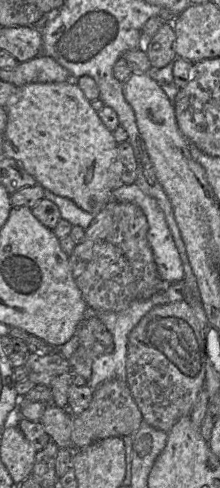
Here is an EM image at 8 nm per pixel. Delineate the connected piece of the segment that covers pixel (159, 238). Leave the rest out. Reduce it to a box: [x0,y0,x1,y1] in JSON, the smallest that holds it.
[112,184,183,285]

